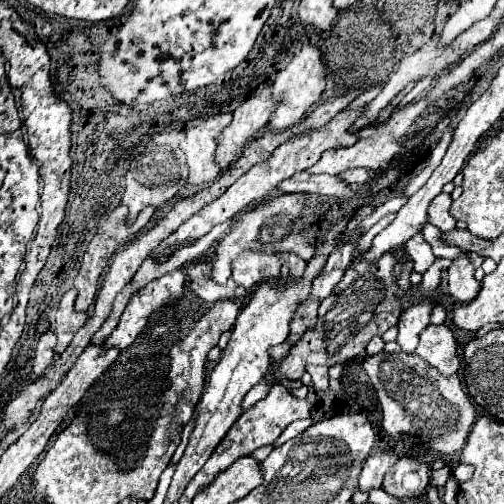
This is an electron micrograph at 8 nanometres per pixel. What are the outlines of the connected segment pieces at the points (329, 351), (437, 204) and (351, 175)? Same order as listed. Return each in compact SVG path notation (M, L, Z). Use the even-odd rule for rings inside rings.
M390 253L382 255L382 259L374 267L366 267L366 263L354 261L346 269L342 281L330 293L330 297L320 303L318 323L314 325L314 329L310 329L304 335L302 343L296 343L284 359L272 361L272 369L280 371L290 381L298 381L304 375L306 365L310 363L332 367L336 363L346 363L348 359L362 355L368 341L396 325L400 317L402 301L394 299L394 275L390 275L392 269L394 255Z
M440 193L432 203L430 203L430 207L428 207L428 211L430 211L430 223L432 225L436 225L442 233L448 233L448 231L452 231L454 227L456 227L456 219L450 215L450 203L452 203L452 199L450 199L450 195L446 195L446 193Z
M350 169L350 171L344 171L340 177L350 185L364 185L370 179L370 171L366 171L366 169Z

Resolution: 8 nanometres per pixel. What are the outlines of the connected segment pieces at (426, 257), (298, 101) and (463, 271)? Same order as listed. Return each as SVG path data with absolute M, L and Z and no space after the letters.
M414 237L406 245L408 245L408 253L414 261L414 267L430 267L434 263L436 257L432 253L432 247L424 241L424 237Z
M304 45L302 51L288 63L284 71L280 71L278 79L272 85L272 99L276 101L276 111L268 123L272 131L288 129L302 121L306 111L320 99L324 85L326 85L326 67L320 61L320 51L312 45Z
M458 257L450 265L448 285L450 285L450 295L460 303L470 303L474 301L474 295L478 295L480 283L476 281L474 267L466 257Z

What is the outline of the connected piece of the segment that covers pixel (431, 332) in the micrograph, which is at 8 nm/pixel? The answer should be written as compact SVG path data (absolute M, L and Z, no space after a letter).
M428 325L420 335L416 355L426 359L446 377L454 375L460 367L456 339L446 325Z

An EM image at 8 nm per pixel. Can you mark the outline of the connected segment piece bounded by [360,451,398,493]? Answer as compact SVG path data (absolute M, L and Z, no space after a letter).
M374 453L366 459L364 469L360 473L360 491L368 493L370 489L380 489L386 471L390 471L390 467L398 461L398 457L394 453Z

